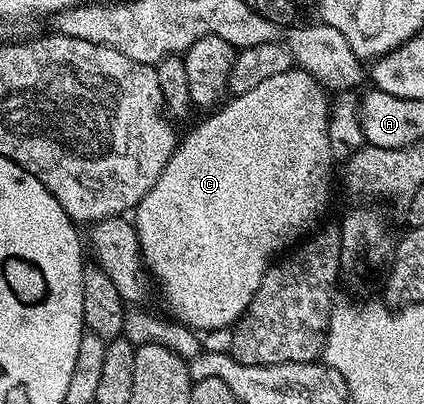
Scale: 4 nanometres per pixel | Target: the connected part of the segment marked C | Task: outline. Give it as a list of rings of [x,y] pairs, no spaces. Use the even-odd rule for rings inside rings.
[[[293,67],[287,69],[282,75],[274,75],[271,79],[265,79],[251,91],[235,94],[231,99],[225,100],[219,108],[209,112],[212,114],[201,125],[196,125],[189,131],[185,141],[183,138],[177,144],[162,175],[158,175],[154,187],[146,191],[146,195],[138,202],[134,210],[134,224],[136,235],[140,240],[140,255],[143,264],[151,276],[152,273],[156,276],[156,281],[160,284],[161,291],[164,292],[164,301],[168,304],[169,311],[173,313],[169,314],[175,320],[197,331],[224,329],[227,325],[228,328],[235,326],[254,299],[264,278],[264,273],[267,272],[273,258],[283,254],[289,247],[295,246],[309,232],[307,229],[327,211],[328,196],[332,193],[332,164],[334,164],[328,134],[330,97],[327,95],[329,96],[325,86],[313,79],[306,70]]]

